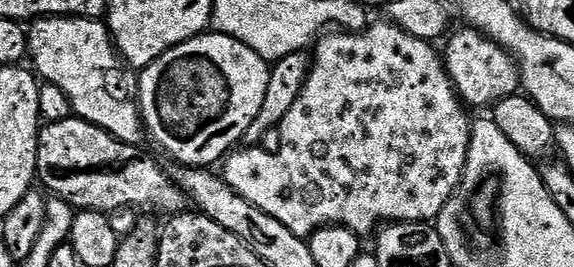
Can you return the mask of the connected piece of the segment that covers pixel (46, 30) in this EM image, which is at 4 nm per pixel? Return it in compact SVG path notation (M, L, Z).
M73 16L40 18L29 27L28 37L28 54L31 59L34 57L33 69L37 77L69 96L70 109L77 117L104 128L130 146L143 145L144 123L138 104L139 75L119 54L105 21Z

